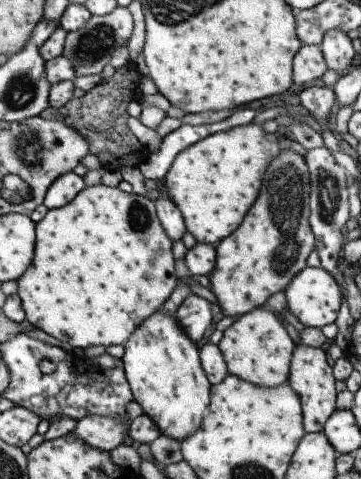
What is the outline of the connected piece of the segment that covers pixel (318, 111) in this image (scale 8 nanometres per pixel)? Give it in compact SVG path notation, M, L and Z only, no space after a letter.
M313 85L302 88L298 95L298 102L310 113L323 130L322 139L325 145L332 144L332 136L327 131L327 116L333 105L334 91L327 87Z

